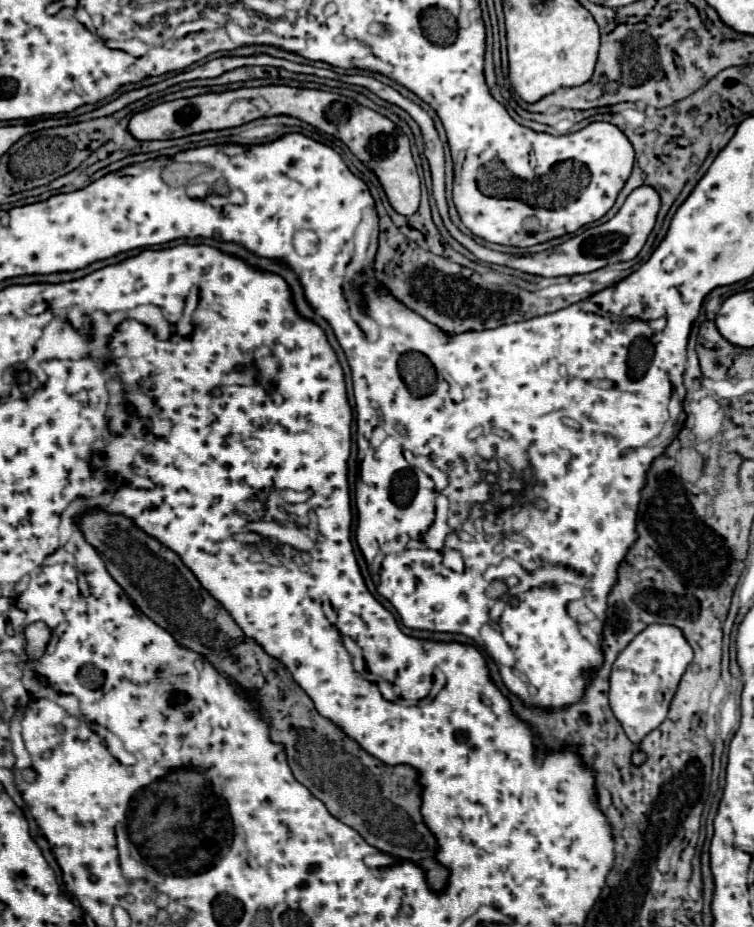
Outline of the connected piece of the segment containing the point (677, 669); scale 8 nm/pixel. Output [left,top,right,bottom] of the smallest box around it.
[610,623,694,743]

